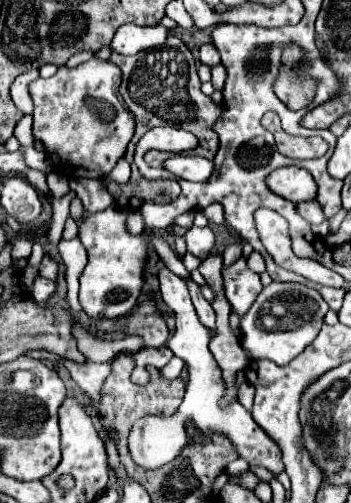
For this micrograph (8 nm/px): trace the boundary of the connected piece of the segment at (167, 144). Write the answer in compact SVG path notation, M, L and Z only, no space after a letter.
M154 127L138 141L134 161L136 161L142 176L148 180L174 178L167 170L150 167L144 160L146 151L148 149L160 149L160 151L184 153L188 149L194 149L196 145L198 145L196 137L190 135L184 129L178 129L178 127Z

